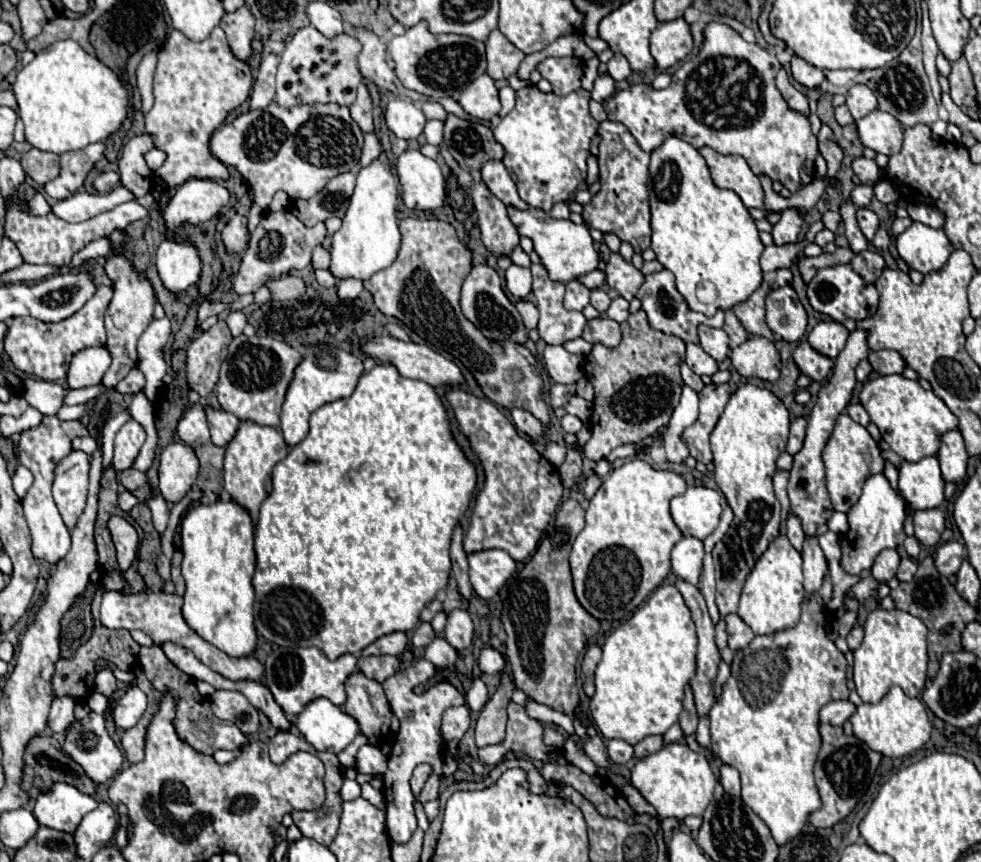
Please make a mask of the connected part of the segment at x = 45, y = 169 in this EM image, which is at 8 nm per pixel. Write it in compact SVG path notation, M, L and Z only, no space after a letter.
M39 149L27 151L21 159L21 165L27 179L39 189L59 173L59 157L55 153L45 153Z

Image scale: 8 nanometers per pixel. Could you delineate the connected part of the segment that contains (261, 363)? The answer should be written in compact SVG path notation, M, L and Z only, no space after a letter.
M233 337L229 355L221 365L221 377L217 381L217 399L221 407L239 419L251 419L259 425L279 427L285 393L293 381L293 371L301 361L303 355L281 341L269 337Z

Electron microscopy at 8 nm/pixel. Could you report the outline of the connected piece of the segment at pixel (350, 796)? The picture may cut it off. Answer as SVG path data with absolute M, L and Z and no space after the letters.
M345 779L343 781L343 787L341 787L341 799L343 801L353 801L353 799L357 799L361 795L361 787L357 785L357 781L355 779Z

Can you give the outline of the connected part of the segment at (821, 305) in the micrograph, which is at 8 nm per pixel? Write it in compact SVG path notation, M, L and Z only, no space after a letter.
M849 265L821 269L807 285L807 297L809 297L809 303L815 311L825 313L839 323L843 323L847 317L851 317L855 321L867 319L877 311L877 303L879 303L879 295L877 295L875 285L861 279Z

